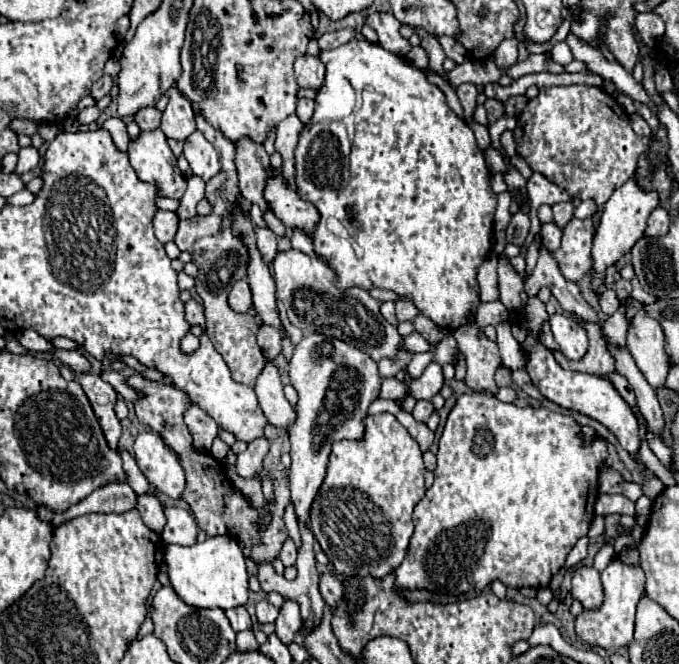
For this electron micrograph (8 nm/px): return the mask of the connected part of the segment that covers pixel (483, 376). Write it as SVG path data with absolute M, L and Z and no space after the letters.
M476 322L462 324L458 328L452 328L452 338L458 344L458 350L466 358L466 386L470 386L476 392L496 392L494 372L498 370L500 354L496 342L488 340L480 334Z

